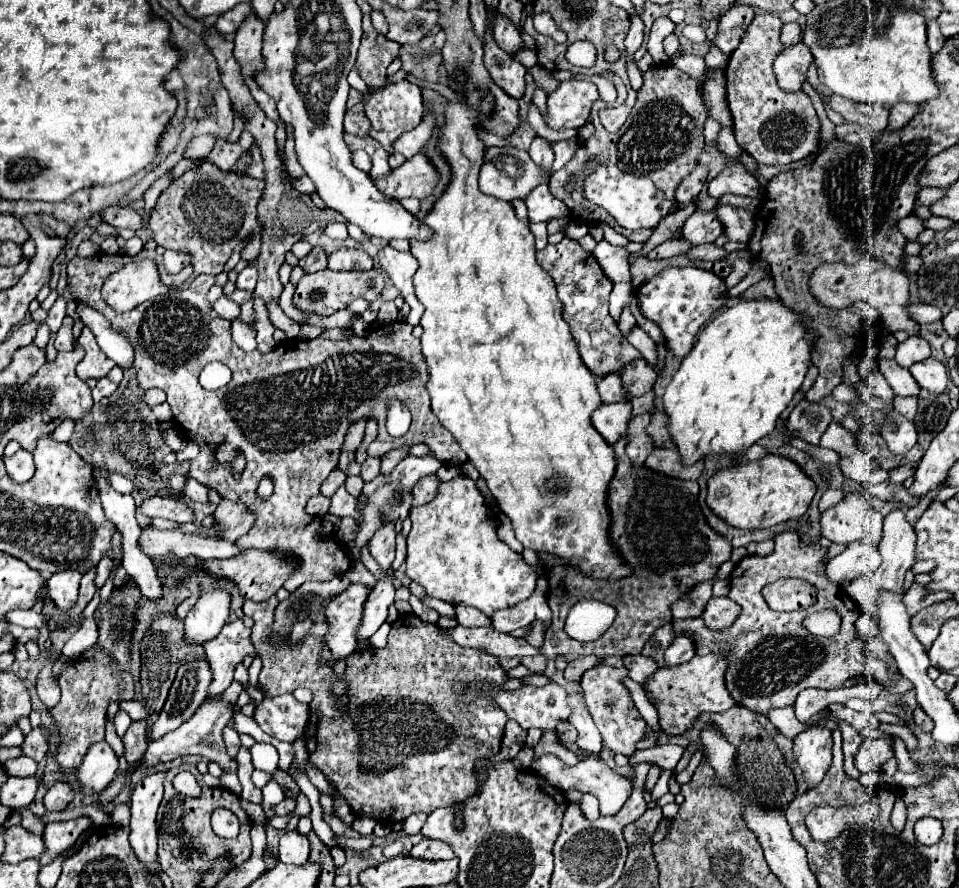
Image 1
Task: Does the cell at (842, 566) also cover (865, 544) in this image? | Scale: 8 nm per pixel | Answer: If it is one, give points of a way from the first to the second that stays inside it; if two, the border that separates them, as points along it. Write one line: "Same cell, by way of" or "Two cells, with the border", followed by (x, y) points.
Same cell, by way of (854, 552)

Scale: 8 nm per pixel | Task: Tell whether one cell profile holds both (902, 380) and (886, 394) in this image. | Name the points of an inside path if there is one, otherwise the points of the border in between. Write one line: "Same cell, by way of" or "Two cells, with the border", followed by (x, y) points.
Two cells, with the border (879, 369), (881, 371), (881, 374), (883, 374), (883, 376), (887, 379), (889, 386), (891, 386), (893, 392), (896, 395)

